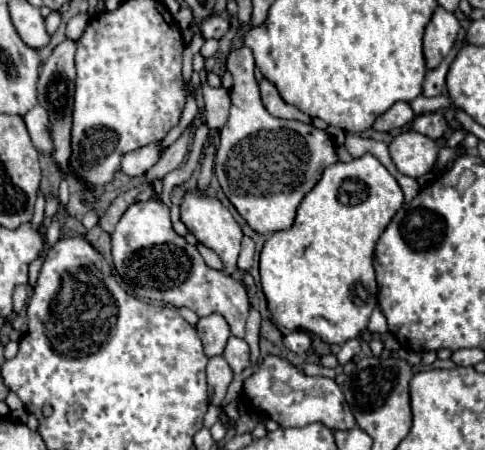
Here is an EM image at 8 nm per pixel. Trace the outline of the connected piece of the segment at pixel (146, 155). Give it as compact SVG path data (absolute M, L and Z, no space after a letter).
M153 142L153 144L147 144L143 148L137 148L129 154L123 156L123 162L121 162L121 172L135 178L135 176L143 176L161 156L163 148L161 148L161 142Z

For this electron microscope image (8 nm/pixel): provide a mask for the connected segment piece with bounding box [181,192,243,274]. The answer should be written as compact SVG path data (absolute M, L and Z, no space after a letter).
M187 192L183 198L183 204L181 204L181 220L187 226L187 230L193 232L193 236L201 244L205 244L213 252L217 252L217 256L223 262L223 272L233 274L237 270L237 258L239 258L239 250L241 250L243 232L241 232L241 226L231 216L231 212L217 198L209 198L199 192L193 192L193 194Z

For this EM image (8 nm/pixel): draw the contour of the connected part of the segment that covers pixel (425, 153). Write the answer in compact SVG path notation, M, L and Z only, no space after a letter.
M407 130L389 142L389 154L397 170L405 176L419 178L427 174L437 160L439 146L427 136Z

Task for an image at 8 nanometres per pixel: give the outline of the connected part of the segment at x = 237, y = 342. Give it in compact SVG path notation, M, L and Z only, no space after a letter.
M231 336L227 340L223 356L225 356L225 360L229 362L229 366L233 368L235 374L241 374L243 368L249 366L249 346L247 346L247 342L243 338Z

